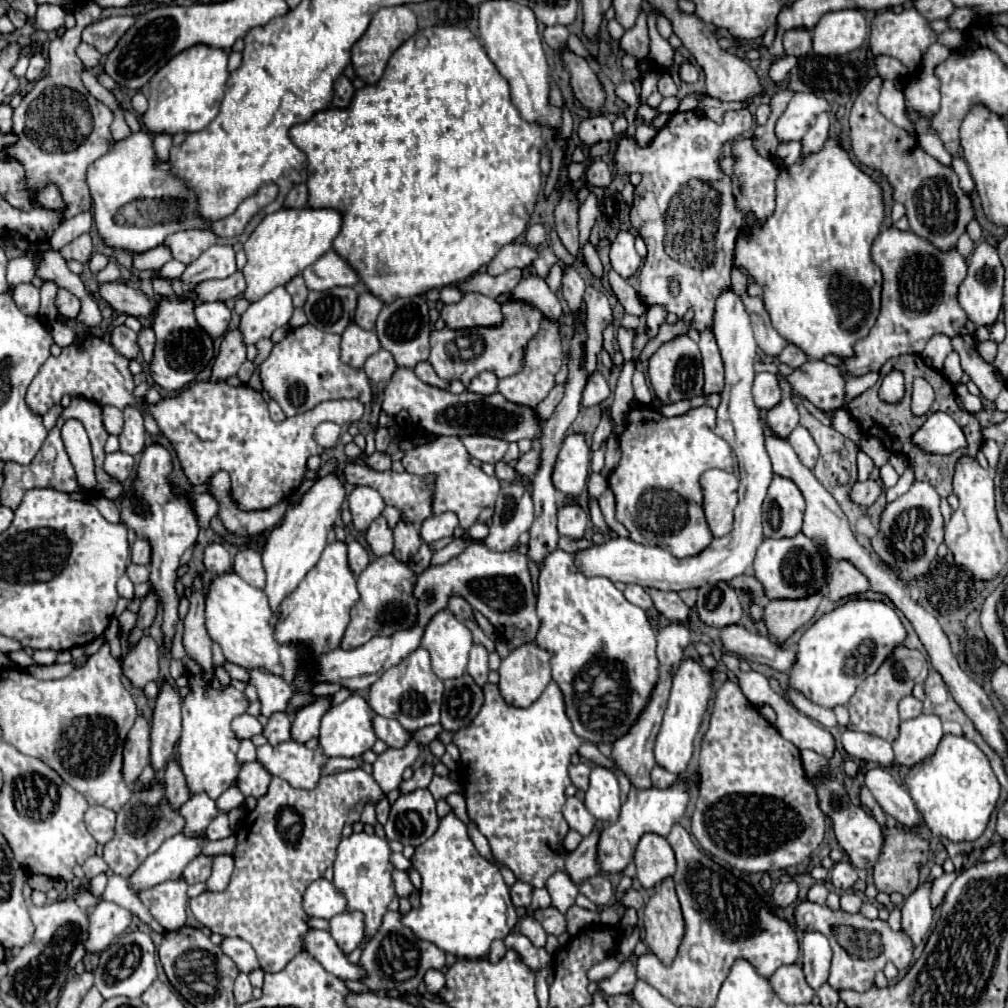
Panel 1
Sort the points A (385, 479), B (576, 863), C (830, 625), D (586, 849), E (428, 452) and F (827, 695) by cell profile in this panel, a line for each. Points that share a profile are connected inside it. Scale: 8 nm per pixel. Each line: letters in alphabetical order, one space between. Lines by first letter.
A
B D
C F
E

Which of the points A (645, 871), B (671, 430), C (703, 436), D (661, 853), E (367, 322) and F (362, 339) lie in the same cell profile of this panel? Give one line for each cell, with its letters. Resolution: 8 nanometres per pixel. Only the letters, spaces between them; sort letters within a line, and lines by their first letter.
A D
B C
E
F

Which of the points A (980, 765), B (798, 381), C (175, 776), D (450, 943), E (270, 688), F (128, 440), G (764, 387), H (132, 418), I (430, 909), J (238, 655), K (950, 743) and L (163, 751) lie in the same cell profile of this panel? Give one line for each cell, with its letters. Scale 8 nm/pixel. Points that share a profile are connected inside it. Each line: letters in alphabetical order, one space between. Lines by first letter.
A K
B
C
D I
E
F H
G
J
L

